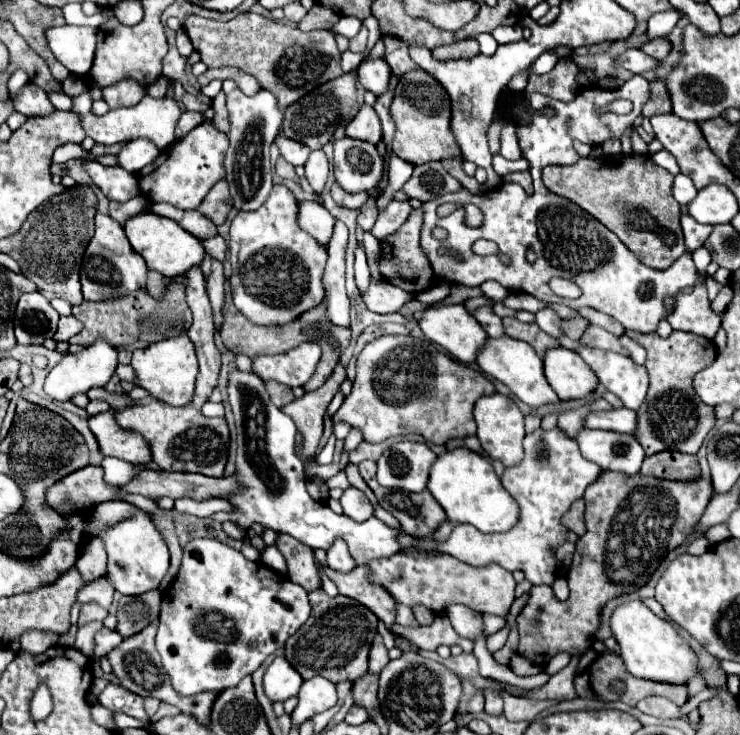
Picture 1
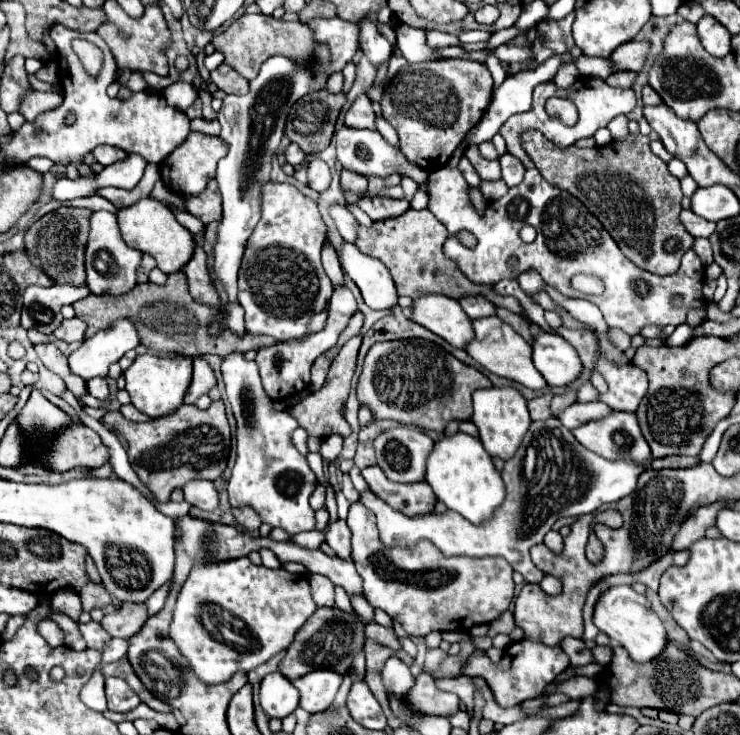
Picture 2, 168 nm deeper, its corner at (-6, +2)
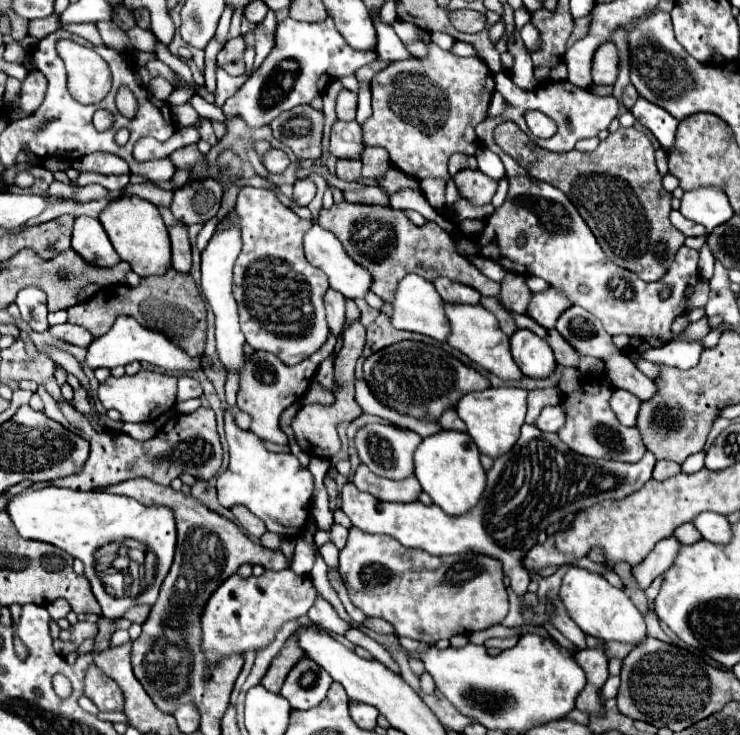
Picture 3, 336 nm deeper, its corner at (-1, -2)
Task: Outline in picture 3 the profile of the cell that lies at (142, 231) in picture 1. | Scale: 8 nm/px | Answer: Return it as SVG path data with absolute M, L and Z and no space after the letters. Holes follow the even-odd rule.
M120 196L112 200L100 214L100 222L122 260L132 264L132 270L138 276L162 276L172 266L172 250L168 228L162 222L160 210L142 198Z

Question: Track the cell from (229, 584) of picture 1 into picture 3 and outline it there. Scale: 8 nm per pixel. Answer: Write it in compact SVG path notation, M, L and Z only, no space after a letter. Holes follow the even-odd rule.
M290 568L280 572L264 572L262 576L248 576L242 578L232 574L226 582L222 582L214 594L208 598L200 624L202 624L202 638L200 648L206 658L206 674L204 680L210 678L212 668L216 668L224 658L232 654L246 654L258 652L274 642L276 632L290 620L304 616L314 598L318 596L310 576L298 576Z

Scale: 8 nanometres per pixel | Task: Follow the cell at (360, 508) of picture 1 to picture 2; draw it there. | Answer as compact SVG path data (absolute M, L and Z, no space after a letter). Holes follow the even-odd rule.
M359 502L351 504L347 526L353 532L351 558L363 578L363 598L373 608L385 610L409 636L427 636L433 630L463 630L463 622L465 632L469 632L477 624L493 622L513 600L513 568L505 558L447 558L427 540L415 548L385 546L375 526L375 514Z

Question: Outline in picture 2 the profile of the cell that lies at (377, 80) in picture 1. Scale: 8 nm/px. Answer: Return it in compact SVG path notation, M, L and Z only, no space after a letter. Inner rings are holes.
M361 18L357 22L359 26L359 44L363 54L373 62L373 64L381 64L385 60L391 58L391 44L387 42L385 36L379 34L377 24L371 22L369 18Z

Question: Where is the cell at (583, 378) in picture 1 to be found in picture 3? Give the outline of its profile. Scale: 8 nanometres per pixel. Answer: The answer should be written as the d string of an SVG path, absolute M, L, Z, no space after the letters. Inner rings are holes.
M516 330L510 338L510 348L524 376L548 378L558 366L548 342L530 330Z

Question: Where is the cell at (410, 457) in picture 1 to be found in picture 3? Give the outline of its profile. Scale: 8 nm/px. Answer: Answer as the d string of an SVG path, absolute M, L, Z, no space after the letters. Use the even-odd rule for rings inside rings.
M368 424L358 430L356 434L356 450L360 460L378 476L390 480L404 480L414 474L414 450L422 438L406 428L398 426L384 426L384 424Z

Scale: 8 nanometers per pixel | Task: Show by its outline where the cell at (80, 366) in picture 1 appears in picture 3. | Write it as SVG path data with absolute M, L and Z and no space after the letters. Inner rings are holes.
M118 316L114 326L104 336L92 340L92 344L88 346L88 354L86 354L86 364L92 370L126 366L126 364L130 364L134 360L150 362L150 364L156 364L156 366L160 366L164 370L190 370L192 372L192 370L204 368L204 358L190 358L178 346L170 344L164 334L142 328L134 318L128 318L128 316Z

